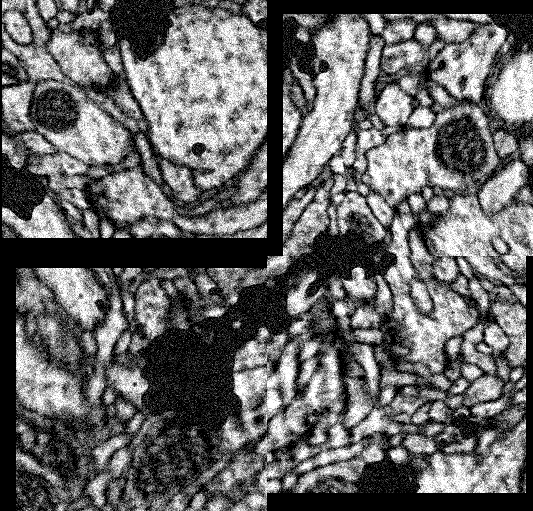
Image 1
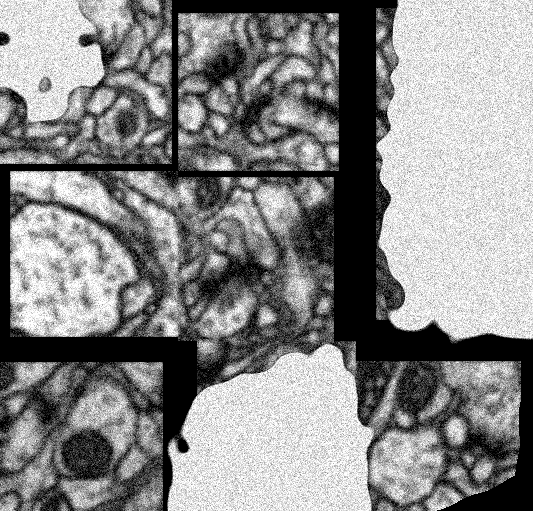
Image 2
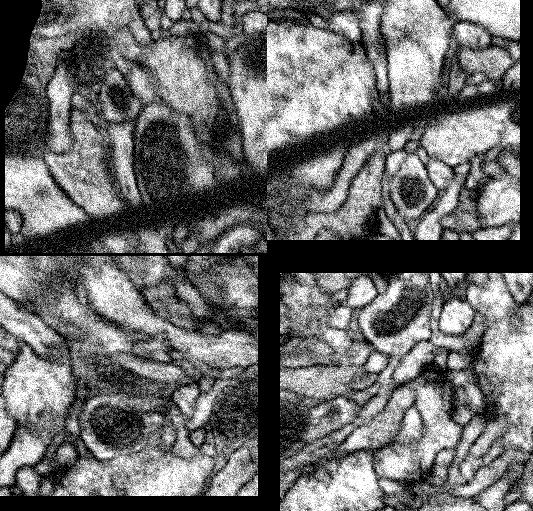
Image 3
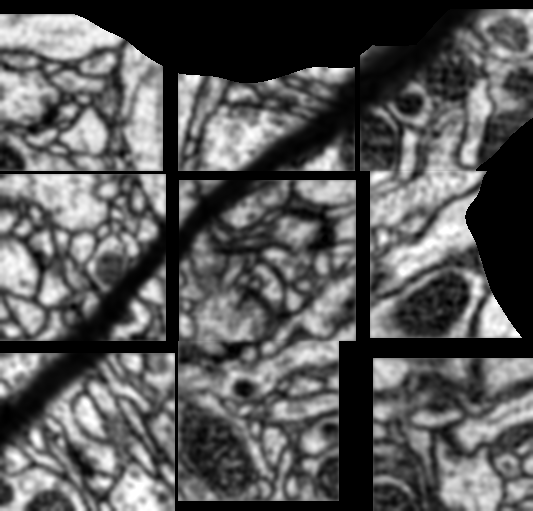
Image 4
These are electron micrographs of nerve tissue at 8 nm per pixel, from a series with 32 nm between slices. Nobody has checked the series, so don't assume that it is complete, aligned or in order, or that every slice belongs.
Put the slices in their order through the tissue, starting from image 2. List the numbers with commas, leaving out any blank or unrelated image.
2, 1, 3, 4

